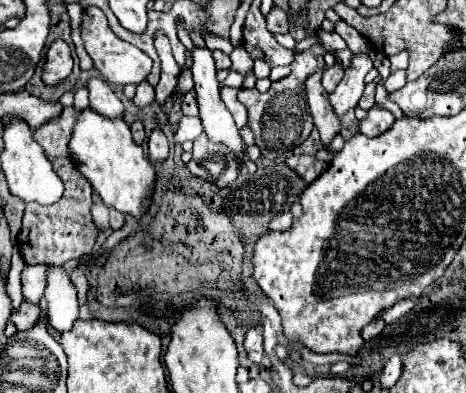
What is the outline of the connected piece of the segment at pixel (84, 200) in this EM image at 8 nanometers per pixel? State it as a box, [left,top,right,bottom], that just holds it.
[18,106,100,306]

